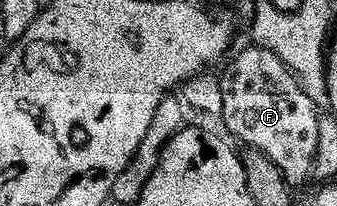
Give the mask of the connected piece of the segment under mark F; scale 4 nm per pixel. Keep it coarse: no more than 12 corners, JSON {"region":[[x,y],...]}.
{"region":[[270,50],[220,76],[229,137],[311,181],[318,106]]}

